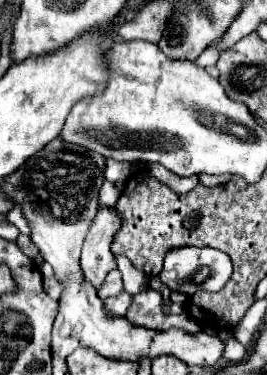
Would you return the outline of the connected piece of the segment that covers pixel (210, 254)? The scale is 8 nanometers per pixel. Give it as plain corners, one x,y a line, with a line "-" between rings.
184,246
176,248
166,254
164,268
160,272
160,280
170,290
180,290
188,296
206,290
206,292
218,292
226,286
226,282
232,276
232,260
220,250
214,248
196,248
196,246

